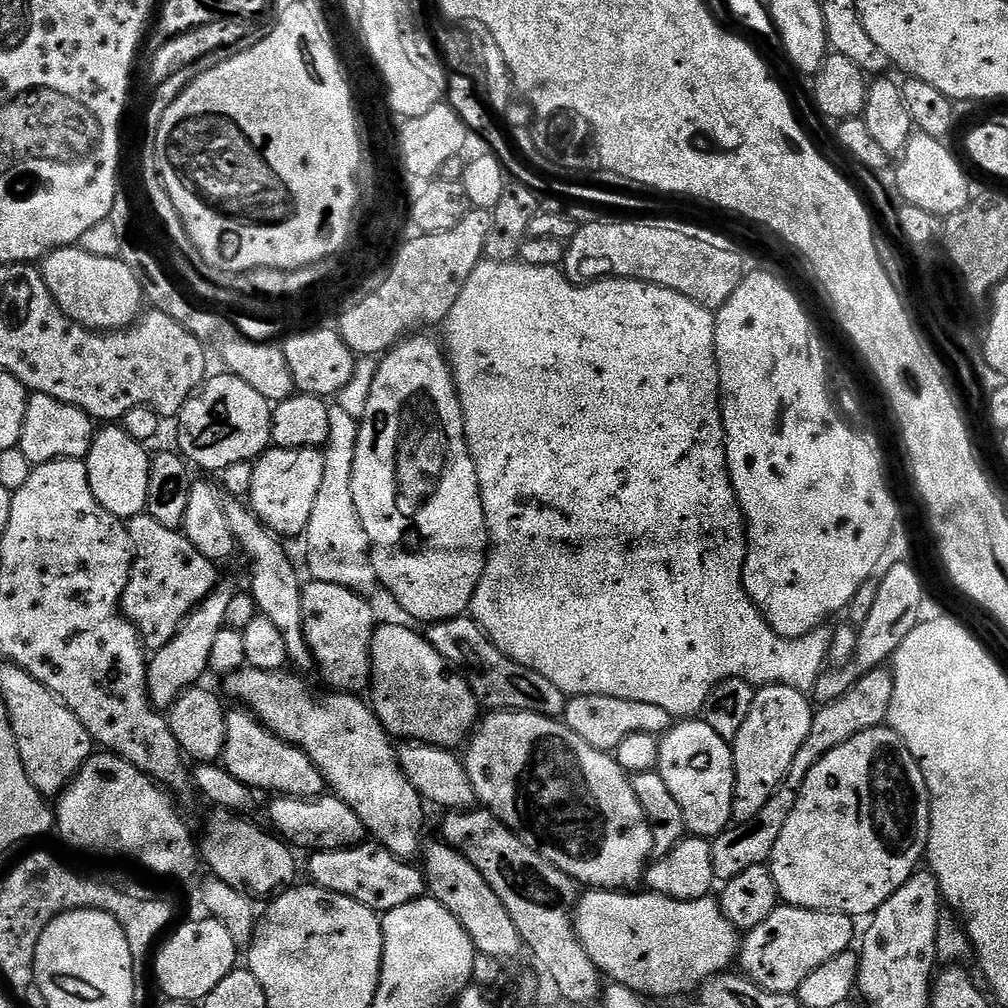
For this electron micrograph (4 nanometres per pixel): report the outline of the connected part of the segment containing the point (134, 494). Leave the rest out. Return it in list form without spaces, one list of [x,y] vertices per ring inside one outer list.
[[[104,426],[92,437],[92,445],[86,457],[88,481],[94,498],[110,514],[122,521],[139,516],[146,509],[146,485],[150,483],[150,452],[119,426]]]

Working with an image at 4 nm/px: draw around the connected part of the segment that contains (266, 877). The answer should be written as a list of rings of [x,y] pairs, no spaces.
[[[216,808],[212,812],[200,837],[198,850],[203,865],[205,862],[215,879],[253,897],[274,896],[295,885],[295,853],[285,841],[224,808]]]

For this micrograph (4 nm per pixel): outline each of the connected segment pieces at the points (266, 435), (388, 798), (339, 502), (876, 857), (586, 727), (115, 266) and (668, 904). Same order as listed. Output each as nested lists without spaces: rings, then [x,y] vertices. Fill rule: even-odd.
[[[231,374],[224,376],[209,375],[204,383],[193,392],[185,404],[180,407],[178,421],[180,425],[176,428],[176,440],[178,451],[189,465],[197,464],[200,468],[212,472],[208,474],[219,474],[226,466],[234,466],[234,462],[255,461],[256,457],[267,452],[272,444],[272,410],[273,405],[254,386],[246,386],[242,378]]]
[[[245,667],[243,670],[232,670],[223,677],[224,688],[236,700],[241,700],[243,707],[251,712],[265,728],[268,728],[278,738],[287,744],[301,748],[314,762],[314,766],[322,774],[325,785],[330,789],[331,795],[336,796],[358,818],[362,818],[365,833],[375,843],[381,844],[400,859],[412,860],[421,851],[420,835],[424,832],[425,801],[414,790],[414,786],[400,771],[400,762],[397,749],[394,747],[393,737],[389,736],[380,719],[367,703],[360,701],[356,694],[328,694],[325,700],[319,700],[308,689],[303,675],[292,670],[277,670],[264,672],[261,668]]]
[[[339,402],[328,404],[327,418],[330,432],[323,449],[321,485],[318,486],[310,522],[302,537],[304,562],[312,580],[341,585],[352,592],[368,598],[377,592],[376,571],[372,567],[369,553],[369,538],[362,520],[354,506],[352,474],[356,453],[359,421],[353,411],[342,409]]]
[[[881,726],[862,730],[862,734],[854,734],[854,738],[842,742],[842,746],[834,746],[834,750],[827,752],[816,763],[814,770],[810,770],[810,774],[806,774],[806,782],[798,794],[794,810],[790,810],[790,818],[786,818],[786,826],[782,826],[782,834],[778,834],[778,842],[774,842],[770,867],[780,900],[784,904],[794,905],[795,908],[845,912],[846,915],[853,918],[871,917],[872,913],[882,906],[882,902],[886,902],[886,898],[890,898],[890,894],[894,894],[894,890],[901,888],[921,867],[928,850],[931,809],[932,803],[928,797],[926,778],[920,769],[920,762],[914,758],[914,754],[910,754],[904,739],[892,728]]]
[[[582,694],[571,697],[564,705],[563,723],[567,724],[578,738],[590,742],[598,750],[611,753],[626,738],[635,732],[663,734],[672,727],[674,718],[662,706],[651,702],[634,702],[626,698],[614,698],[606,694]]]
[[[79,246],[55,248],[39,265],[54,302],[74,322],[97,332],[114,332],[126,328],[141,313],[145,296],[138,279],[120,258],[98,258]]]
[[[588,890],[585,896],[583,893],[575,901],[576,936],[582,942],[586,954],[590,954],[597,968],[609,981],[624,984],[630,991],[644,998],[648,998],[648,995],[680,996],[683,992],[691,993],[699,989],[712,976],[727,973],[731,964],[733,967],[742,936],[724,916],[719,899],[706,895],[700,900],[671,900],[655,892],[640,891]]]

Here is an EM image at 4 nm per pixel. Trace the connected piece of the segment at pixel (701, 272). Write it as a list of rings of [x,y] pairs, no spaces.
[[[608,219],[577,227],[572,239],[567,241],[562,261],[562,271],[573,284],[586,284],[605,278],[641,280],[644,284],[657,284],[674,290],[709,310],[718,310],[738,290],[746,275],[744,256],[736,247],[736,240],[720,240],[712,232],[685,227],[682,224],[647,224],[636,220]]]

